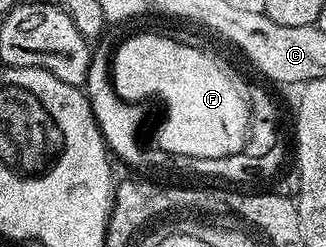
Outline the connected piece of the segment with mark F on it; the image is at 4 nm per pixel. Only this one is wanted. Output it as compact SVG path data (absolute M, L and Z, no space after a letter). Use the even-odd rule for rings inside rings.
M133 35L117 51L113 59L111 87L121 87L121 95L145 95L145 91L161 91L169 99L169 123L161 131L161 143L169 151L189 151L189 155L225 155L225 151L245 150L249 136L249 106L244 90L208 55L189 43L168 39L165 35Z

